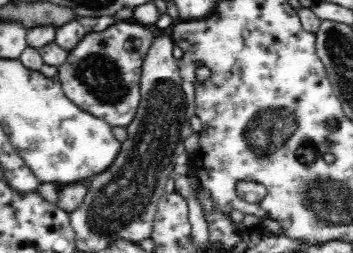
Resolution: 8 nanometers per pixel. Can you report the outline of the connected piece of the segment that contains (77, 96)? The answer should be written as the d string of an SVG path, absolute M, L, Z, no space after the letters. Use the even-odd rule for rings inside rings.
M117 21L104 31L88 33L69 52L66 62L57 67L64 94L75 106L102 118L113 128L128 127L140 106L141 66L154 40L154 34L144 25L128 24L128 21ZM128 41L134 44L134 48L126 48Z

